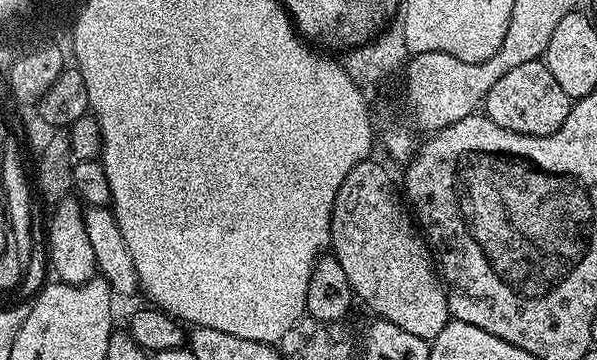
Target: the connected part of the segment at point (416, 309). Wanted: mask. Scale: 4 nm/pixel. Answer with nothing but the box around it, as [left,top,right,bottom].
[330,159,451,342]

